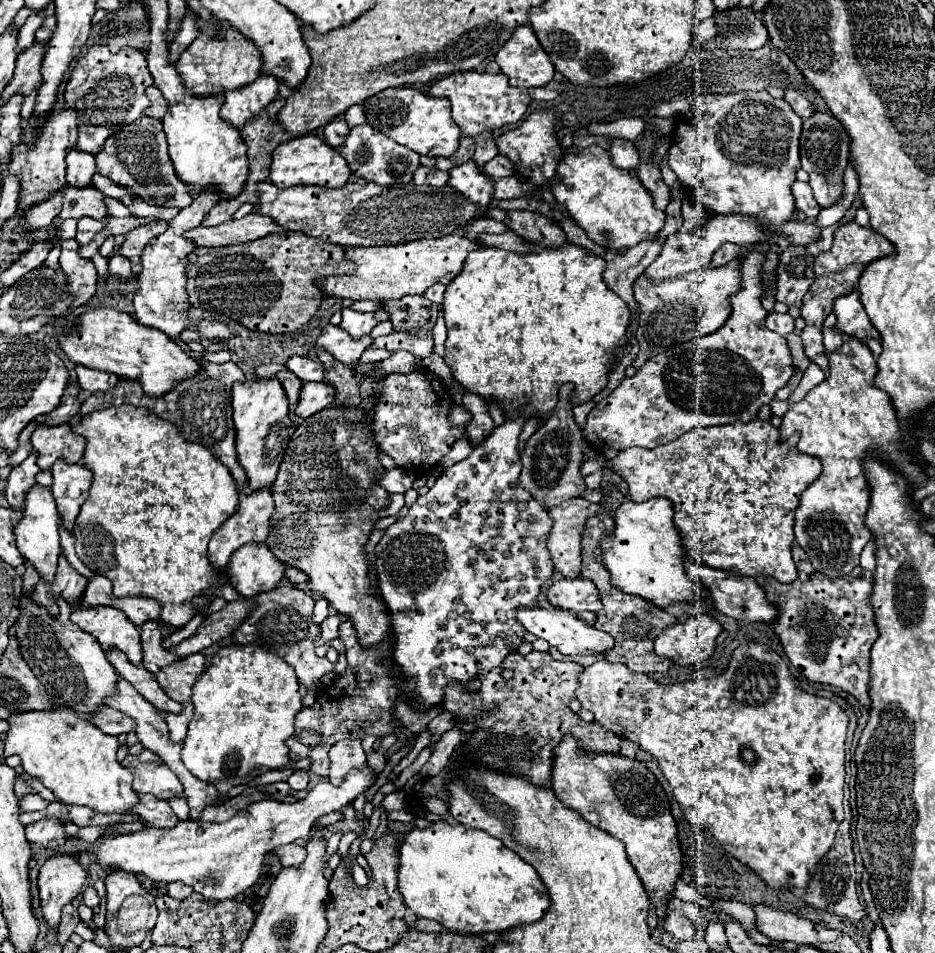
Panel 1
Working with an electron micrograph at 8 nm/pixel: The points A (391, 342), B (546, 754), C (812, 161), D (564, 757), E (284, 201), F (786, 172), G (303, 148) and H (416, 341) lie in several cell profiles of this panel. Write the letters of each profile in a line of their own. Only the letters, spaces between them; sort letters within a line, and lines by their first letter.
A H
B
C
D
E
F
G

